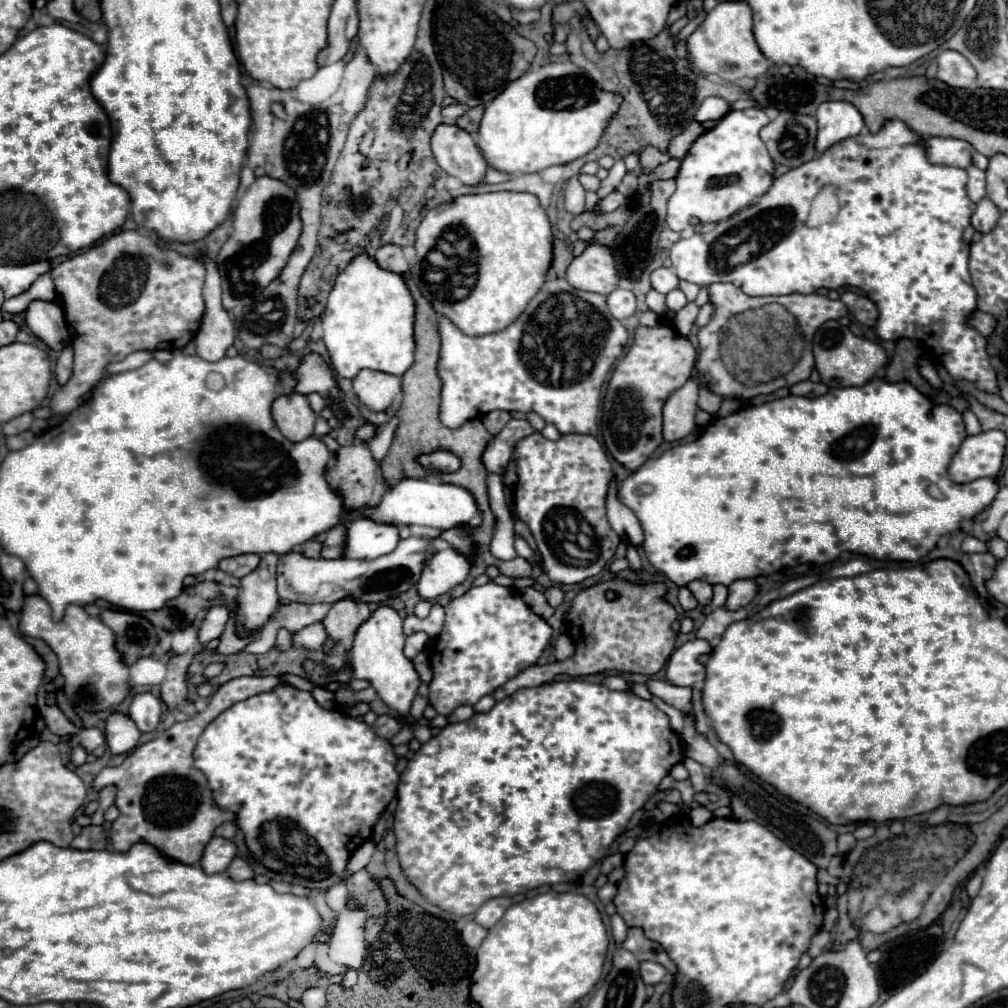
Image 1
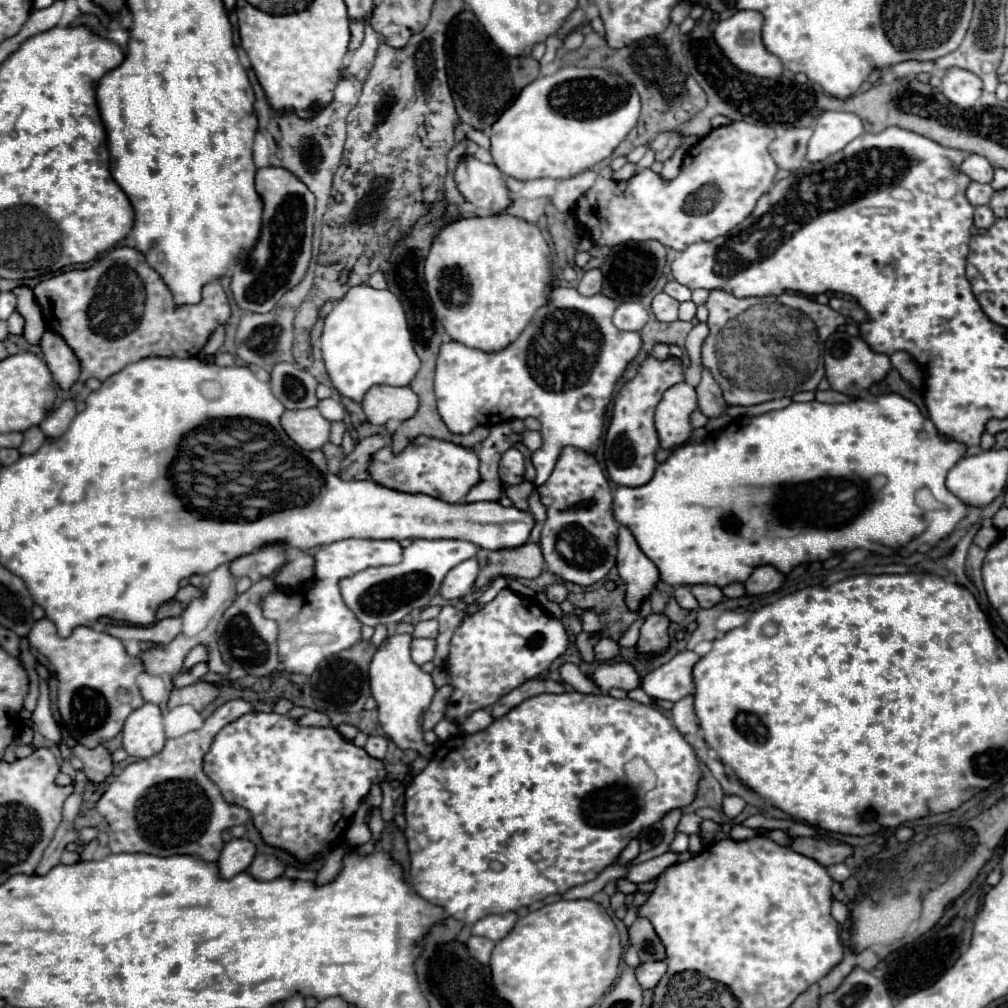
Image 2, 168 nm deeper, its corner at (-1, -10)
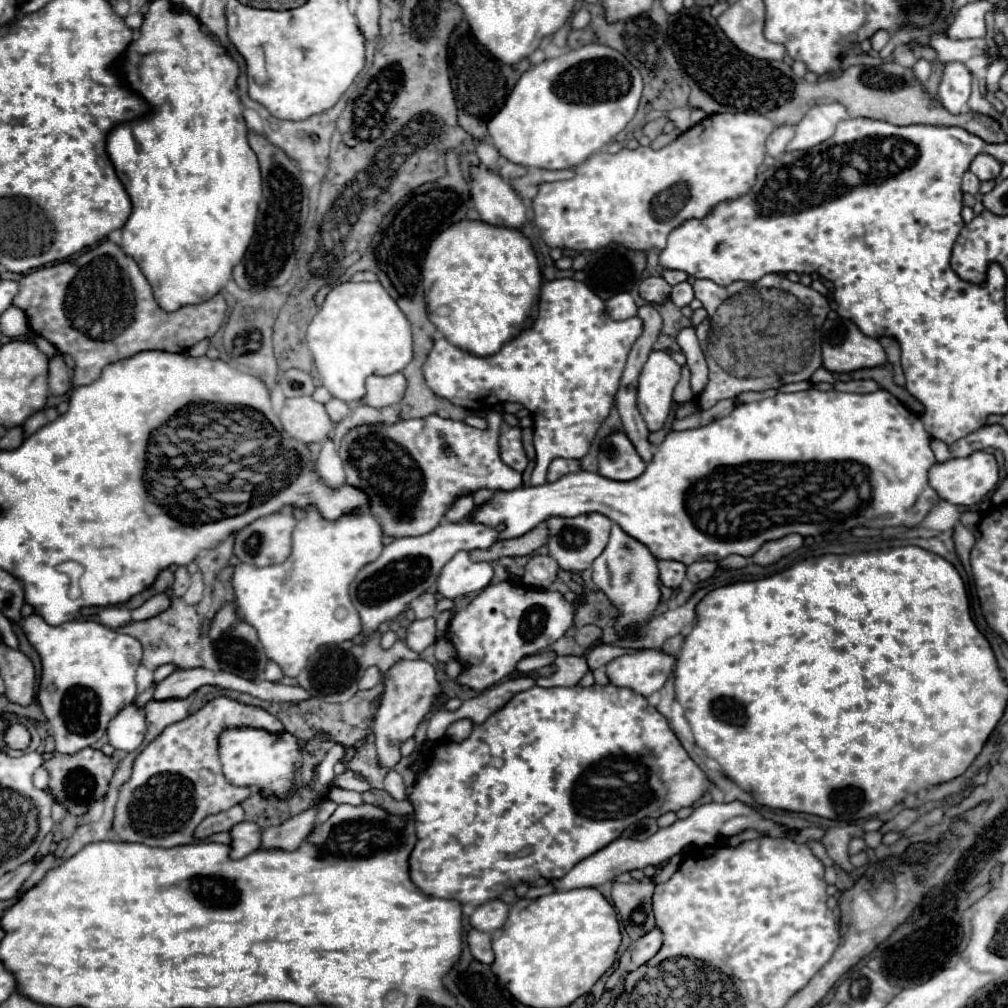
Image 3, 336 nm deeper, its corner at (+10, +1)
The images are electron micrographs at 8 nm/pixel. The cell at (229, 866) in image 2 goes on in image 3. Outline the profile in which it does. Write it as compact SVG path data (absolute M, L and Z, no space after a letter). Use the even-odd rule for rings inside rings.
M243 821L231 829L231 859L241 859L261 847L261 827L251 821Z

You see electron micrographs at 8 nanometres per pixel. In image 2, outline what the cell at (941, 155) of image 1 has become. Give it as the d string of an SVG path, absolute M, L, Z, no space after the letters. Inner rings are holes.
M968 154L962 162L962 172L974 180L974 182L990 182L992 180L992 166L986 158L978 156L978 154Z

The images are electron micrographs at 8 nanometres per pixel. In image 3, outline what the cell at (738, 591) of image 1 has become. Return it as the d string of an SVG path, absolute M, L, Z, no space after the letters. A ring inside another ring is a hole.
M787 535L775 541L767 541L755 555L755 563L759 565L771 565L775 561L779 561L781 557L793 553L795 549L799 549L803 545L803 535Z

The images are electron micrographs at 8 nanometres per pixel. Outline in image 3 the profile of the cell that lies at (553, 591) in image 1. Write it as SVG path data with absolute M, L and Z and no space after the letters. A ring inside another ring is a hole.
M535 555L535 557L531 557L531 561L525 567L523 581L529 587L547 589L555 581L557 571L559 571L559 565L555 563L555 559L551 559L549 555Z

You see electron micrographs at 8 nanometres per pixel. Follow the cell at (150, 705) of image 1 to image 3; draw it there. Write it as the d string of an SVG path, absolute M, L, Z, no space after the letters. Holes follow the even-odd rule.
M129 705L115 719L111 719L107 737L115 749L129 753L139 749L139 745L143 743L145 731L147 731L145 711L135 705Z

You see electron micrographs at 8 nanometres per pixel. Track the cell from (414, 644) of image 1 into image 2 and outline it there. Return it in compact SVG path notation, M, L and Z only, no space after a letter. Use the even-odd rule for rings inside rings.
M416 638L410 644L412 648L412 660L422 666L424 662L430 662L434 658L434 650L436 650L436 642L428 640L428 638Z

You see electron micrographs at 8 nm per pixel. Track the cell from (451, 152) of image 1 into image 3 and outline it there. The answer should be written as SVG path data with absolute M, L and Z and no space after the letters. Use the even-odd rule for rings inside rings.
M473 167L471 177L471 199L481 221L507 229L523 229L527 207L511 185L485 167Z

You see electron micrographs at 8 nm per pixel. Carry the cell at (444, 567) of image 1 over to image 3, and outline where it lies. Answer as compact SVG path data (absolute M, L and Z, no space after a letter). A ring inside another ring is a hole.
M459 551L441 571L437 581L437 591L447 597L455 599L465 593L477 593L485 589L493 579L493 567L487 561L471 561L467 551Z

